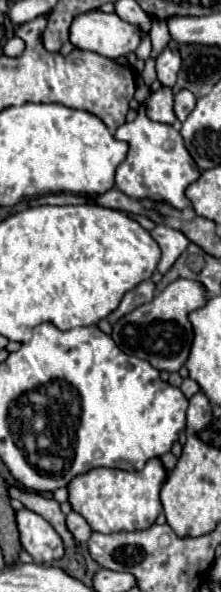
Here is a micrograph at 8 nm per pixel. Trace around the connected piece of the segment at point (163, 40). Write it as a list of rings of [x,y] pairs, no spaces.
[[[153,19],[153,29],[151,29],[151,43],[153,43],[153,57],[159,55],[167,43],[171,41],[169,37],[169,29],[167,29],[167,23],[161,21],[161,19]]]

